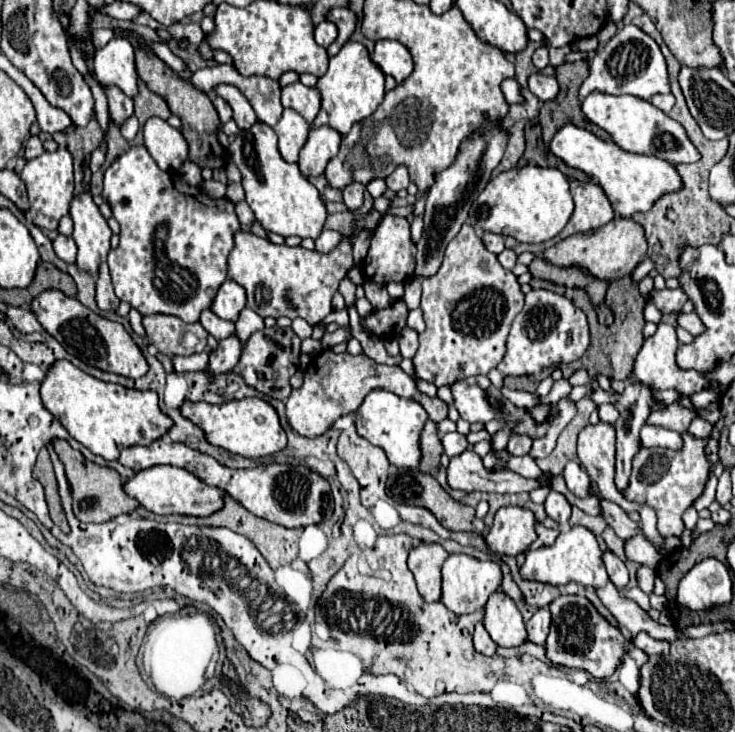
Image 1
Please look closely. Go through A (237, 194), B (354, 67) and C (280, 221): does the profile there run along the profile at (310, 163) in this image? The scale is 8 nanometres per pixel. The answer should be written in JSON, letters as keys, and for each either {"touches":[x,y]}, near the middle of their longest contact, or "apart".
{"A":"apart","B":{"touches":[330,128]},"C":{"touches":[301,172]}}

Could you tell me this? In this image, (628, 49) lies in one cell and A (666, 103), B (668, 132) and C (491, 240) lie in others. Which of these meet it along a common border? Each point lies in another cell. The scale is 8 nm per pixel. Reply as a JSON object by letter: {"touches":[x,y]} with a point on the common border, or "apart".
{"A":{"touches":[659,93]},"B":{"touches":[615,94]},"C":"apart"}

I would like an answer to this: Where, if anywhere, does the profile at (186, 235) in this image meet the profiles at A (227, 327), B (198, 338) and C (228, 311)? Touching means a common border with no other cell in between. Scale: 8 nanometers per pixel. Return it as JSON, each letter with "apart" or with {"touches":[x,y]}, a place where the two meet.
{"A":{"touches":[201,312]},"B":{"touches":[171,315]},"C":{"touches":[216,292]}}

